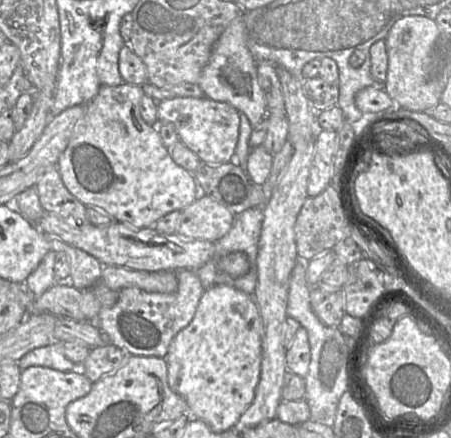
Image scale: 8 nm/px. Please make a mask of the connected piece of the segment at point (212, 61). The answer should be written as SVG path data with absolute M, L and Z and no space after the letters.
M244 17L234 19L220 35L197 85L205 98L227 103L244 114L252 126L251 148L262 146L267 134L268 106L258 81L256 61L246 46Z

